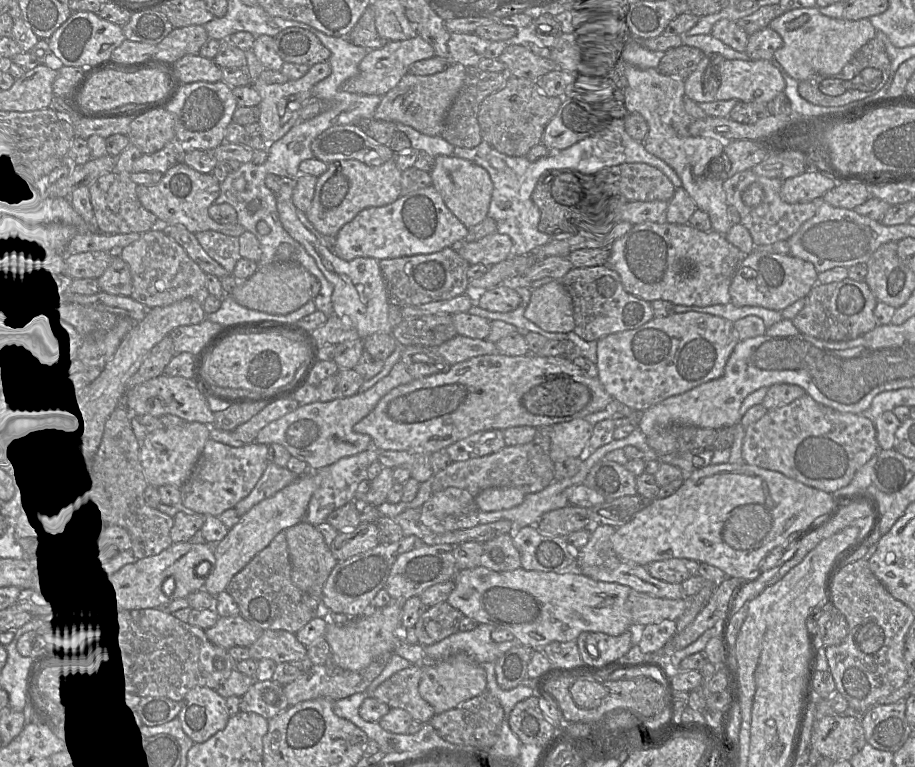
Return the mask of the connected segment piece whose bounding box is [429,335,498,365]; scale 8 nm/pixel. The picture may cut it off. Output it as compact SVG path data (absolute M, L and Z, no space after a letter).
M456 335L450 340L436 347L429 347L444 358L450 365L454 365L474 357L498 353L495 343L487 339L473 339Z

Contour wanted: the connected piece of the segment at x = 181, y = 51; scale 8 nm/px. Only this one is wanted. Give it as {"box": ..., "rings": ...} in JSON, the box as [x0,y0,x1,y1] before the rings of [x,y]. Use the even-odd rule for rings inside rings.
{"box":[151,25,209,63],"rings":[[[202,25],[174,28],[157,46],[151,60],[159,63],[174,63],[186,55],[199,54],[202,46],[209,40]]]}

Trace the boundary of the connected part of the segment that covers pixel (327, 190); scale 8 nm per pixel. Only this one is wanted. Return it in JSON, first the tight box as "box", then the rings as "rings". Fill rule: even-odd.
{"box":[305,158,402,237],"rings":[[[395,158],[375,167],[355,159],[331,162],[326,172],[317,177],[314,197],[305,215],[322,236],[336,237],[339,230],[360,211],[370,207],[385,206],[396,201],[401,196],[401,174],[402,172],[396,166]]]}

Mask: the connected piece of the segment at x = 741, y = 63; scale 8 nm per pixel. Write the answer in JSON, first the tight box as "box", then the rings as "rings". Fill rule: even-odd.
{"box":[717,59,785,104],"rings":[[[726,59],[719,61],[719,89],[717,100],[737,99],[744,102],[767,104],[780,92],[784,92],[785,80],[770,60]]]}

